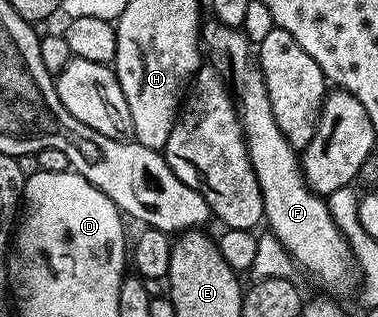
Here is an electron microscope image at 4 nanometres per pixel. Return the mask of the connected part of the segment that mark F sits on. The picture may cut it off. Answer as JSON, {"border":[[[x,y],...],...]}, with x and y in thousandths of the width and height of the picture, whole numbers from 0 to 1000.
{"border":[[[566,79],[545,82],[537,98],[537,123],[574,161],[587,161],[595,174],[616,183],[616,211],[627,221],[627,287],[622,274],[622,312],[632,328],[632,360],[638,366],[638,404],[648,413],[648,451],[659,461],[659,505],[675,533],[675,552],[685,571],[685,590],[696,609],[696,647],[701,650],[698,700],[712,703],[709,726],[735,760],[754,776],[765,804],[807,842],[862,905],[868,927],[881,937],[905,937],[923,915],[942,909],[950,893],[950,858],[939,839],[934,792],[913,754],[913,738],[894,722],[886,697],[870,669],[868,637],[839,606],[817,590],[807,552],[796,539],[796,505],[788,479],[775,473],[772,457],[759,445],[728,388],[728,356],[717,350],[717,306],[706,300],[706,268],[690,227],[690,205],[680,196],[672,151],[664,145],[656,117],[638,91]]]}

